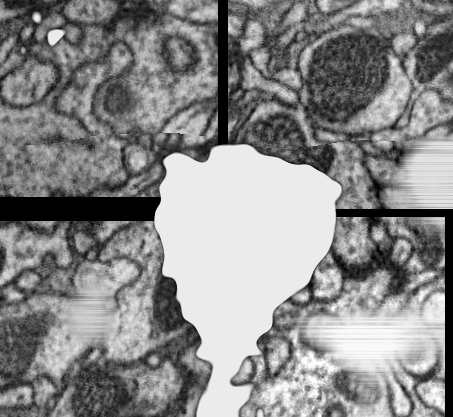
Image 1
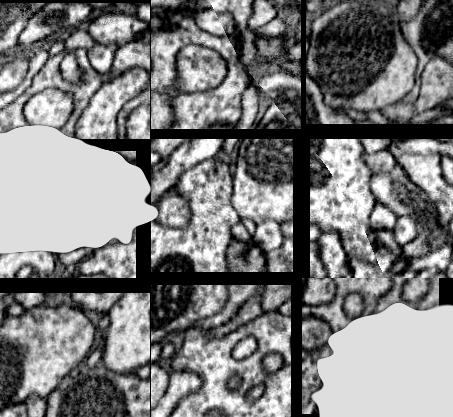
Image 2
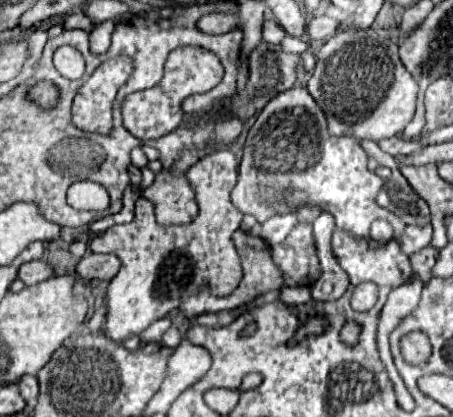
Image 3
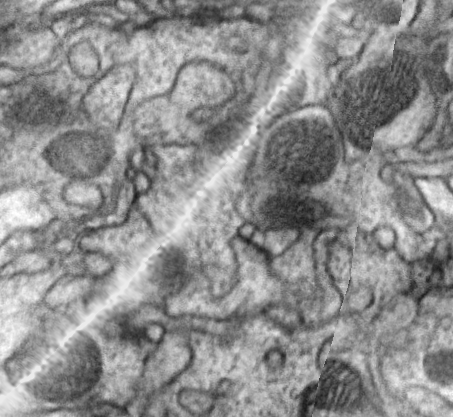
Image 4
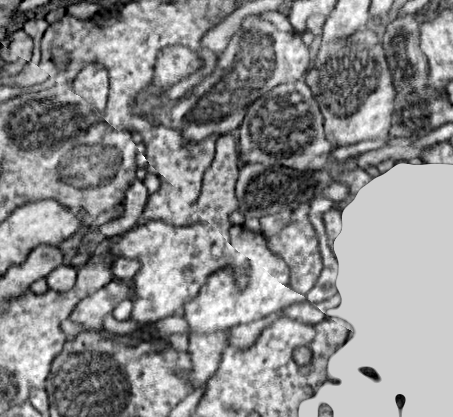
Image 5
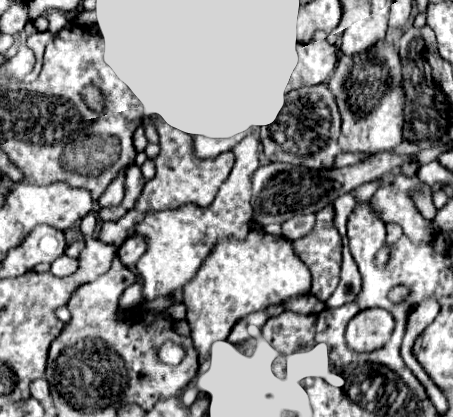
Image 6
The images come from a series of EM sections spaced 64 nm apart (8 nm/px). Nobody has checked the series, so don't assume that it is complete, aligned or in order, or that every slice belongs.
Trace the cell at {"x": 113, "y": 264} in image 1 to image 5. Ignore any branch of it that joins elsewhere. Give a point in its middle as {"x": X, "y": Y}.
{"x": 124, "y": 271}

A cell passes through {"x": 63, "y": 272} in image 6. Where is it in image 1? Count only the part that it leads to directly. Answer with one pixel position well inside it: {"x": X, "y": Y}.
{"x": 28, "y": 283}

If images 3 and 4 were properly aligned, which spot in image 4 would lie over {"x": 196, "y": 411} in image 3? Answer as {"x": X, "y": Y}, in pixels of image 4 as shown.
{"x": 169, "y": 409}

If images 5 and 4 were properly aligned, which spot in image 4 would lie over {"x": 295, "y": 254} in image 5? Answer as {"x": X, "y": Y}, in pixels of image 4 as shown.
{"x": 298, "y": 277}

